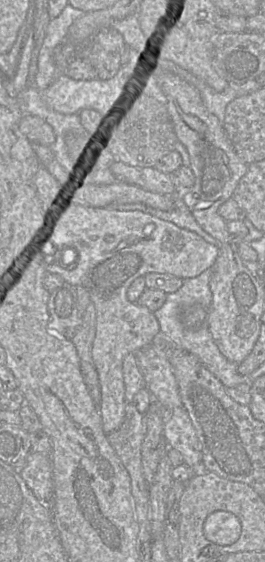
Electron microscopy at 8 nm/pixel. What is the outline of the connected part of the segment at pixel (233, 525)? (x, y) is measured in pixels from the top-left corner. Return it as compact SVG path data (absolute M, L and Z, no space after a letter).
M218 510L205 519L203 532L205 538L216 545L232 545L240 537L241 524L234 514Z

